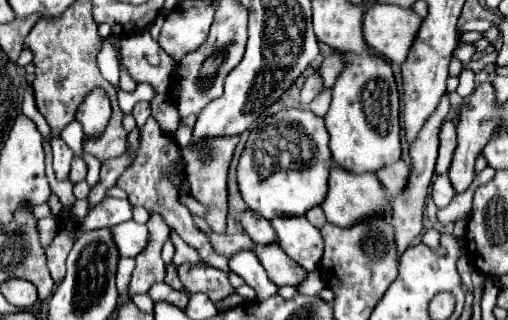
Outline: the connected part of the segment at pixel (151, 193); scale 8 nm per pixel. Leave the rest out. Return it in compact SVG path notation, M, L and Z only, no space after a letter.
M149 117L147 123L139 129L139 139L141 139L141 147L139 147L139 153L137 153L137 157L135 157L135 163L119 177L117 187L121 187L121 189L129 195L131 205L141 205L141 207L145 207L149 213L161 215L169 229L177 231L177 233L181 235L181 239L183 239L187 245L191 245L191 247L197 249L201 261L205 261L205 263L211 265L211 267L229 271L227 259L223 259L223 255L219 255L219 253L213 251L213 247L209 245L207 237L195 227L195 223L193 223L191 213L187 211L187 207L183 207L181 203L177 203L177 191L175 191L175 187L173 187L173 185L167 181L167 177L165 177L165 167L167 167L171 161L175 161L175 159L179 157L175 143L171 143L171 139L161 131L159 123L157 123L153 117Z

